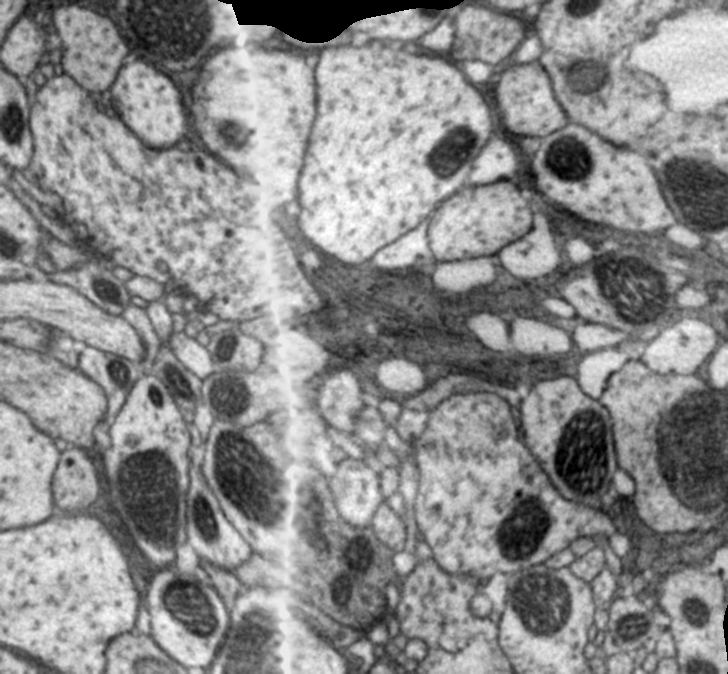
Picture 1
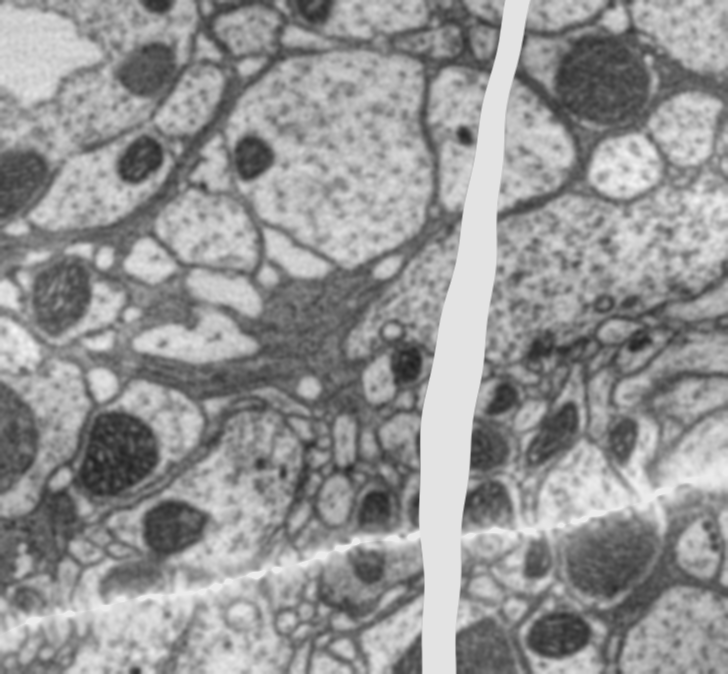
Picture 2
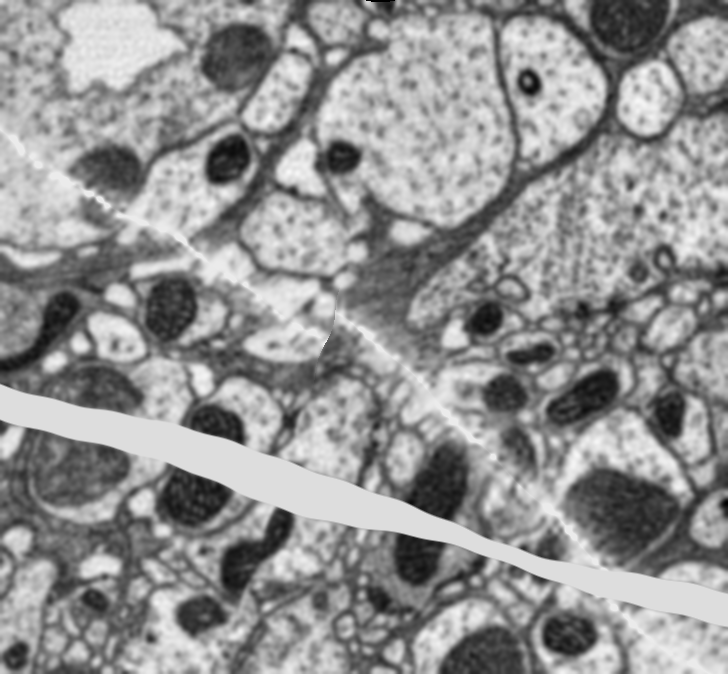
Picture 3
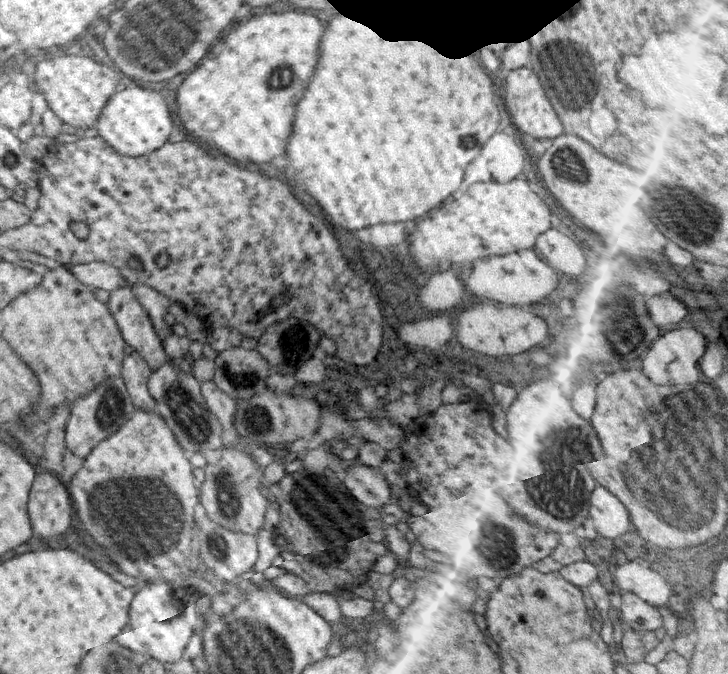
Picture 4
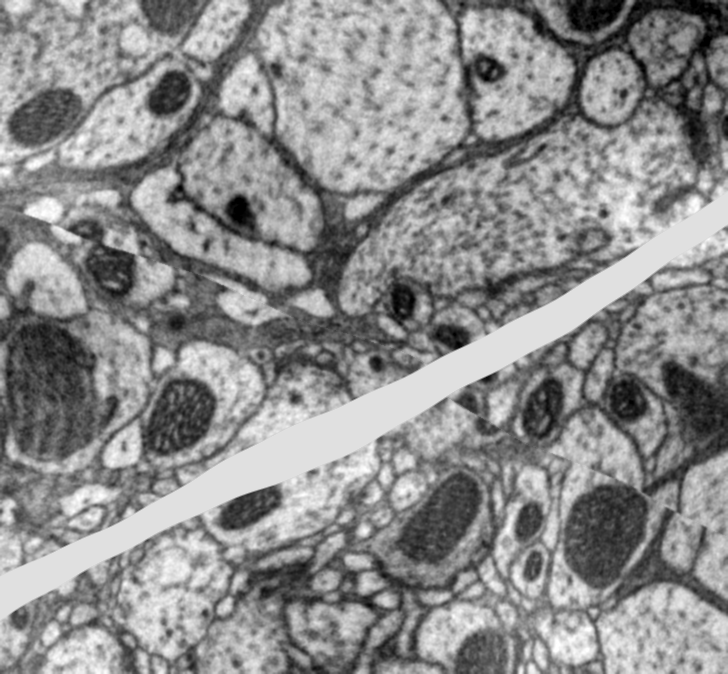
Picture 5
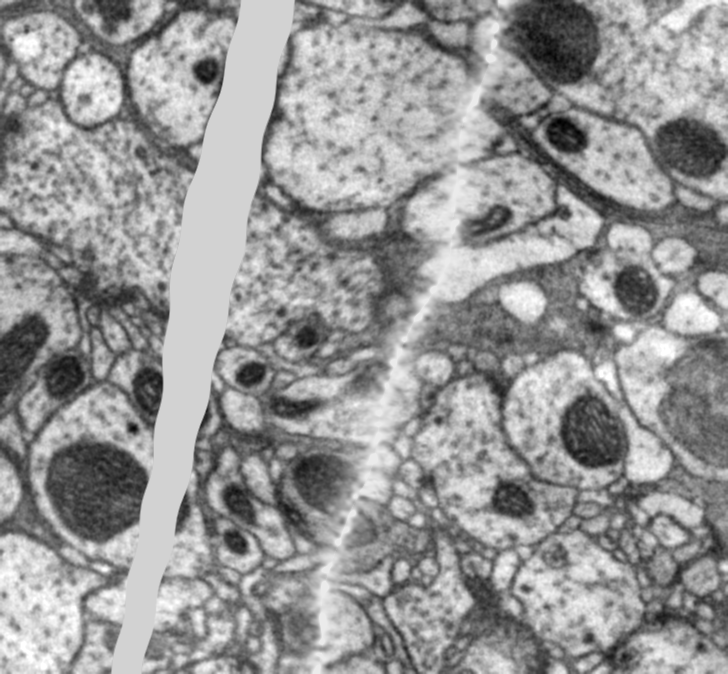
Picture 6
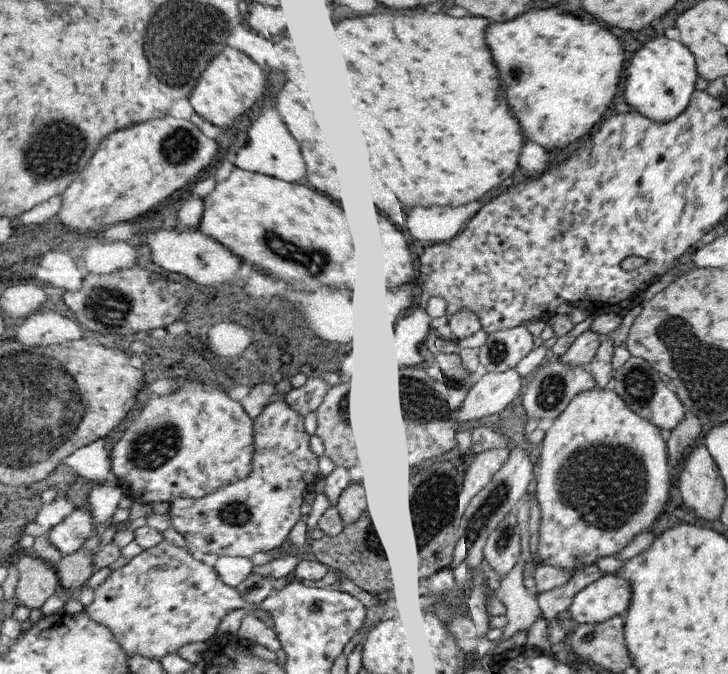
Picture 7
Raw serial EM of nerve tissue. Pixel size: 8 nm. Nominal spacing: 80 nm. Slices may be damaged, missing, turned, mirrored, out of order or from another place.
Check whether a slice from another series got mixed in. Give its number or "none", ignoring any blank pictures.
none

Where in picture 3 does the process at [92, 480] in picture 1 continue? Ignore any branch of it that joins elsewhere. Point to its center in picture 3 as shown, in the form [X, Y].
[711, 521]

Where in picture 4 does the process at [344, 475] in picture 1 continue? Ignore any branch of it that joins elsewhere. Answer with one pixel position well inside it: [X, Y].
[366, 485]

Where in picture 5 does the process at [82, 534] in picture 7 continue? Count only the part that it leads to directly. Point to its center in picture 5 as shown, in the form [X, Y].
[90, 520]

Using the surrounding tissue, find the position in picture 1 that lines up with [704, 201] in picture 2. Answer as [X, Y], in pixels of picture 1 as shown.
[67, 129]

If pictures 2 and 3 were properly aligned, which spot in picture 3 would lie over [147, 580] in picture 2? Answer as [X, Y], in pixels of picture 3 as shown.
[221, 608]

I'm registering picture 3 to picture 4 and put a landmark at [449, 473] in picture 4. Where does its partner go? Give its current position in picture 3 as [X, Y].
[338, 448]

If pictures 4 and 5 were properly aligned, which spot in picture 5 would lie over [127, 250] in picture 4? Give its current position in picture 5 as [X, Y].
[603, 226]

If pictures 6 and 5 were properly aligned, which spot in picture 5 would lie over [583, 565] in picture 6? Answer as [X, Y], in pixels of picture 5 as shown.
[174, 565]

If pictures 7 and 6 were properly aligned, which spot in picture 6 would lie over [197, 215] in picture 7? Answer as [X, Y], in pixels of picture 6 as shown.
[558, 199]

